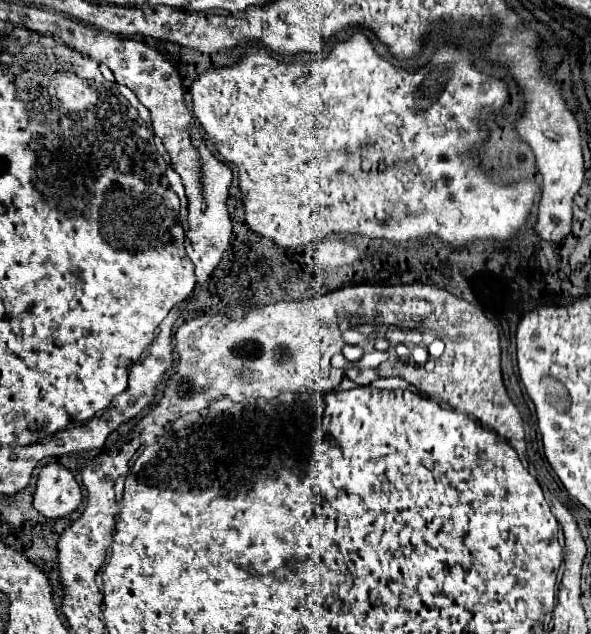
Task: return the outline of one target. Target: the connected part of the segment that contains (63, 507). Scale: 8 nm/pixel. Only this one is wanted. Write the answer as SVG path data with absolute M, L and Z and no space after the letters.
M49 463L39 471L33 505L41 515L49 519L65 517L73 513L81 505L81 501L81 487L67 467Z

